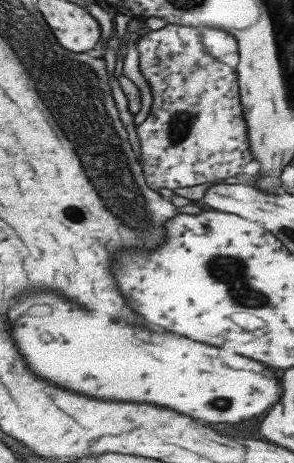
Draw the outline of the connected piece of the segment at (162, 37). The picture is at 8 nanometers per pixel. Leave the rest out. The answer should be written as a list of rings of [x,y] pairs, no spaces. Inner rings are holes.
[[[167,24],[162,29],[151,31],[140,37],[137,43],[140,54],[139,69],[148,81],[153,103],[149,115],[139,127],[137,133],[140,140],[140,151],[144,175],[151,189],[181,189],[203,183],[218,183],[219,179],[235,179],[243,171],[247,163],[255,160],[251,151],[251,139],[248,134],[248,122],[244,115],[240,82],[236,69],[219,63],[209,54],[203,41],[202,28],[185,25]],[[173,73],[183,73],[187,77],[183,97],[167,97],[165,87]]]

